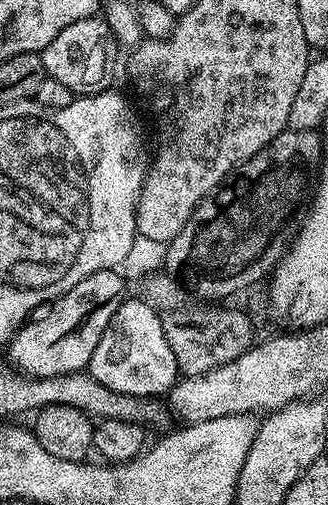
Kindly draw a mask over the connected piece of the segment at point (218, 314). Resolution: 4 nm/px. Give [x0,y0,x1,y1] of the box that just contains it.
[164,310,252,378]

